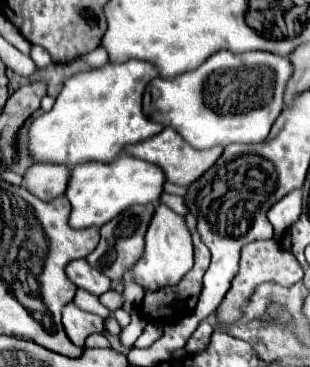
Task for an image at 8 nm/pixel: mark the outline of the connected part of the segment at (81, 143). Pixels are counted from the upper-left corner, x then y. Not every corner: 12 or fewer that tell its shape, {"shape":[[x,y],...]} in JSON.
{"shape":[[145,60],[71,76],[29,128],[37,162],[111,162],[163,124]]}

